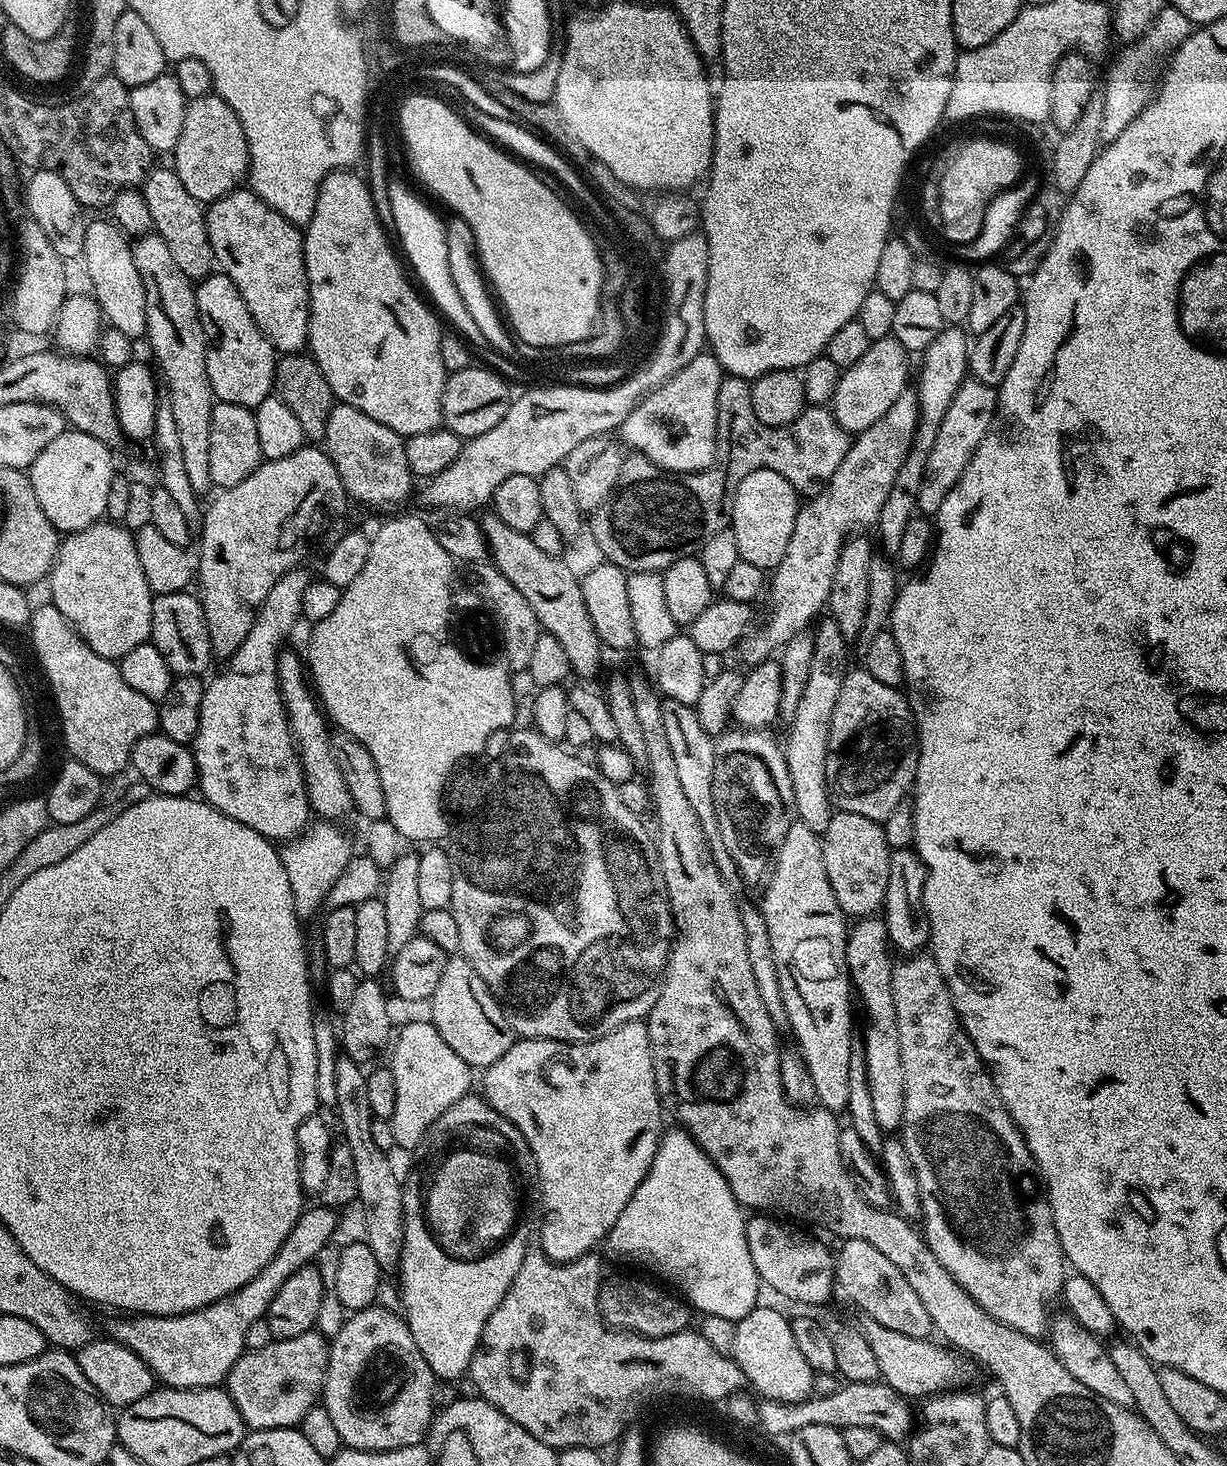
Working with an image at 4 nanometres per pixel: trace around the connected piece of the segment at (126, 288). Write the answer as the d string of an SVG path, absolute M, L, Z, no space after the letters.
M89 219L84 225L84 255L82 265L88 271L88 280L92 283L91 295L100 308L101 317L107 327L122 330L126 338L139 341L147 333L146 322L146 286L142 286L142 274L134 266L134 254L129 237L111 219Z

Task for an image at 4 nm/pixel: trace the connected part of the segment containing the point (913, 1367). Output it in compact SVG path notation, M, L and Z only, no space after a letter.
M865 1319L863 1323L862 1335L866 1338L866 1342L870 1342L870 1350L874 1350L880 1380L901 1396L927 1398L955 1389L959 1385L956 1383L964 1376L965 1361L951 1347L943 1343L931 1344L931 1339L928 1338L919 1340L906 1334L898 1334L898 1330L890 1330L873 1320Z

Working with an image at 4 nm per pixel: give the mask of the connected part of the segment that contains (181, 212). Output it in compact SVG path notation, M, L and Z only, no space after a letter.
M153 167L143 182L142 191L150 206L155 235L160 236L162 242L166 242L178 270L182 270L182 274L186 274L193 282L205 280L207 276L213 275L218 265L204 221L205 205L186 191L186 186L182 186L182 178L178 178L178 174L171 167Z

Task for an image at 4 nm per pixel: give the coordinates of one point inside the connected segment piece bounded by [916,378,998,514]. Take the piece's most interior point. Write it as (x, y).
(972, 409)

